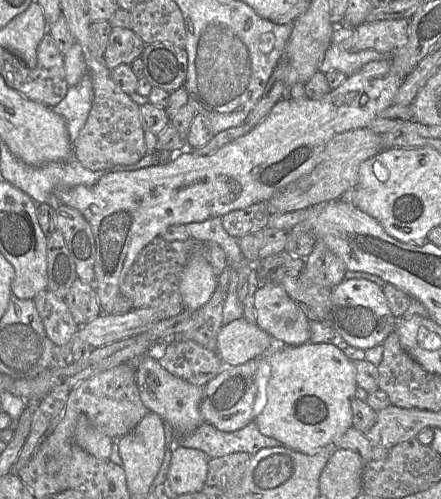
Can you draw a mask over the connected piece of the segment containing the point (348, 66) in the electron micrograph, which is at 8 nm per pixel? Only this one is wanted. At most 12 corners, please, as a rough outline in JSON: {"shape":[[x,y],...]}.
{"shape":[[331,43],[319,67],[347,76],[371,61],[389,59],[373,49],[347,51]]}

